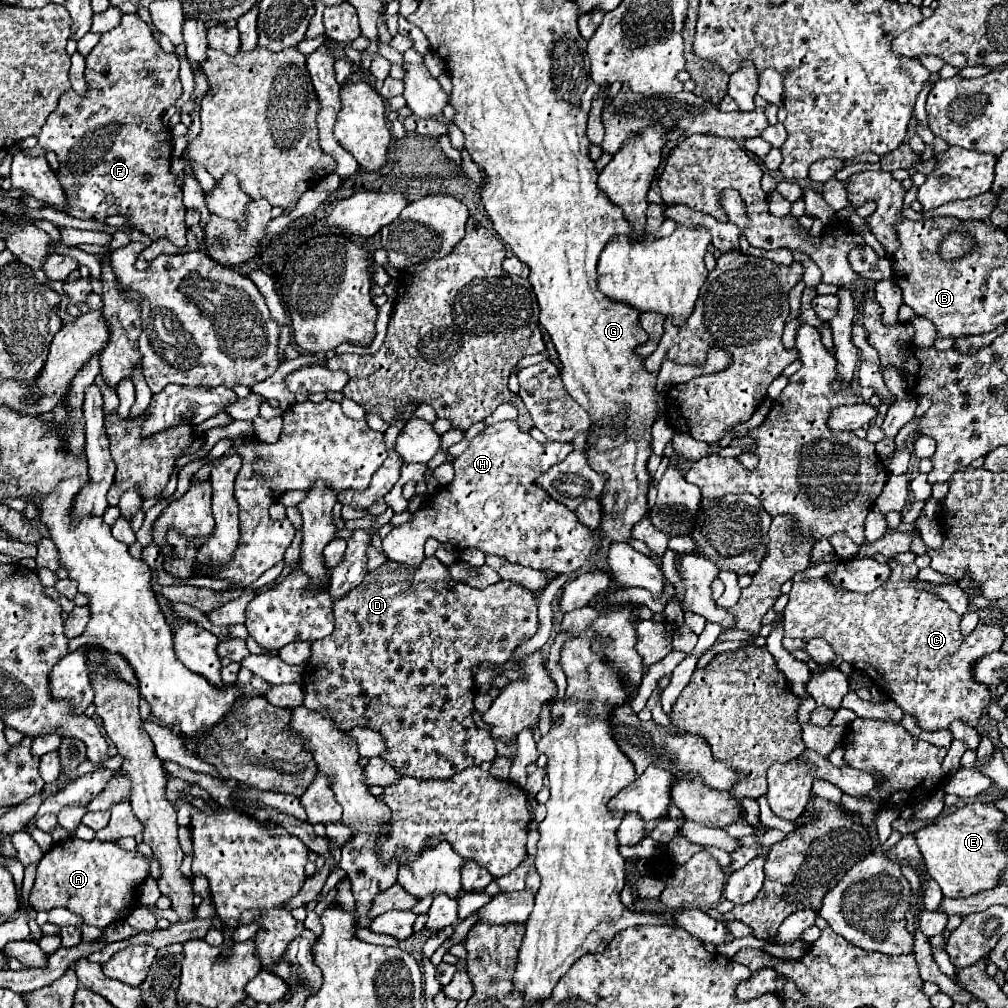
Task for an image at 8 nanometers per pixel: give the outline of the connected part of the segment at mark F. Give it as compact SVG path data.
M123 15L115 29L101 35L101 41L93 47L85 61L85 77L91 83L91 91L87 95L77 95L75 91L63 93L57 109L49 115L37 137L45 151L53 151L59 157L61 167L57 177L61 179L69 199L65 211L79 219L97 221L103 221L109 215L123 215L127 217L127 225L141 229L141 233L153 241L167 237L177 247L183 247L187 207L183 205L183 193L169 171L173 137L171 129L163 125L161 119L161 115L181 97L179 59L161 49L151 35L151 27L139 15Z

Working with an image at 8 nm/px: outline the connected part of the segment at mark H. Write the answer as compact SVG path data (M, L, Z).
M499 421L485 427L455 459L455 476L452 482L425 499L429 501L429 510L428 506L417 510L415 519L395 527L383 539L385 555L391 561L415 567L424 560L422 554L427 539L435 537L439 541L449 541L457 549L475 547L483 553L493 553L511 563L519 563L531 569L551 569L555 573L569 573L579 569L597 547L593 531L589 531L589 527L581 527L575 511L565 509L565 505L557 503L555 499L549 499L549 495L545 495L545 489L535 483L539 475L549 471L555 463L561 463L571 453L571 449L573 443L537 443L531 435L519 431L515 421Z

